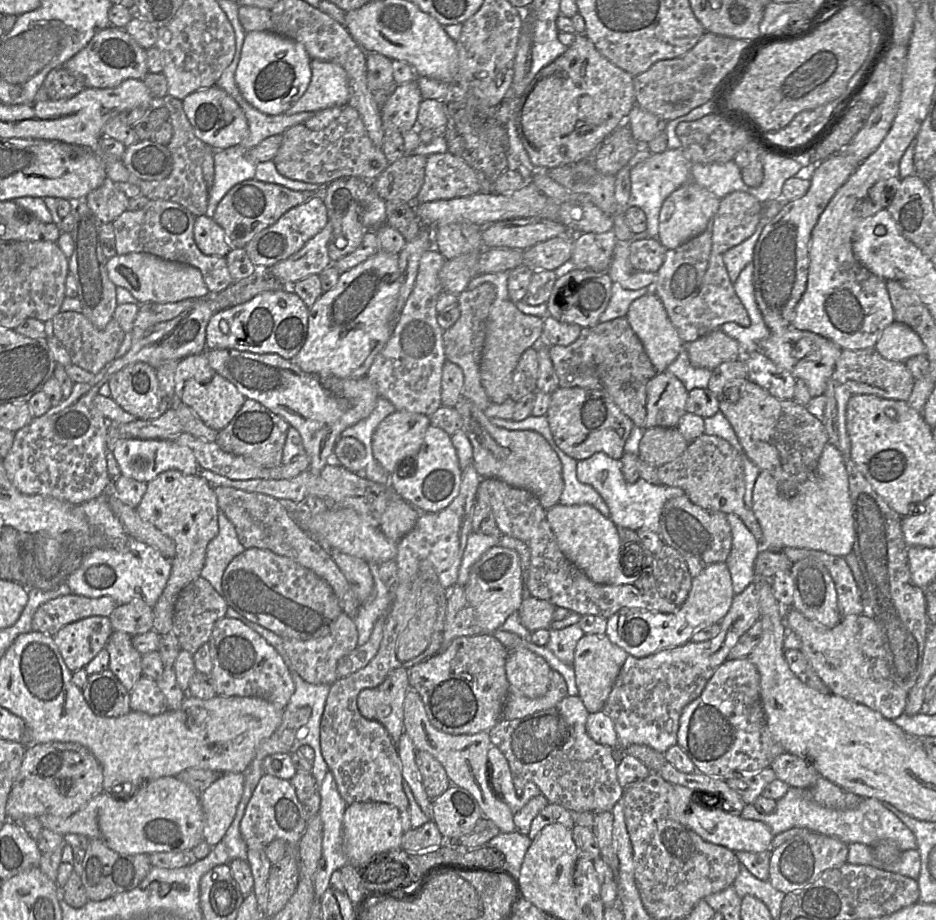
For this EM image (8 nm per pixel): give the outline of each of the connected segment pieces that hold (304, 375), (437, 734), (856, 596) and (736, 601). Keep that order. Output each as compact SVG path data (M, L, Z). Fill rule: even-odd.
M206 349L205 354L211 367L233 383L239 392L282 416L301 435L304 452L310 460L309 469L320 472L333 458L335 444L346 428L367 418L374 410L379 398L376 386L365 376L358 379L343 379L334 376L319 376L303 371L292 359L275 353L253 353L237 349Z
M410 689L404 699L404 733L412 740L416 751L426 751L438 760L446 771L451 785L466 789L477 800L483 817L491 820L502 833L515 831L513 813L499 800L490 785L487 752L492 745L488 732L472 735L450 735L436 729L429 721L420 695Z
M784 548L776 553L784 554L792 563L806 558L821 562L835 584L841 617L864 614L864 604L860 589L843 557L833 556L822 551L799 548Z
M757 579L735 595L728 613L719 623L720 633L711 640L689 641L643 658L627 657L602 709L612 720L621 746L647 745L664 753L677 744L683 709L701 695L740 637L759 620L760 588L761 580Z

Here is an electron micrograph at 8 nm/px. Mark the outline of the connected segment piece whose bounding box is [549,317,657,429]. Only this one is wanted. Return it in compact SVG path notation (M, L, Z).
M626 317L584 327L570 345L550 346L549 355L559 388L602 391L631 419L635 427L644 429L647 415L645 385L657 371Z

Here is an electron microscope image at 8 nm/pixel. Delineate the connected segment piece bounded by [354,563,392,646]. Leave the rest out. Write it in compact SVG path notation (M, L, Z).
M369 563L368 565L373 577L374 587L370 597L360 605L354 618L358 631L358 646L368 641L375 623L386 614L392 600L392 589L389 589L379 576L379 564Z

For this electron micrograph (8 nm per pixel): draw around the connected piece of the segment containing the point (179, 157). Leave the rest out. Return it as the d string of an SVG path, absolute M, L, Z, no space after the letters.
M165 95L157 103L161 103L169 112L169 122L173 128L173 135L167 147L173 160L173 168L170 175L162 180L141 180L138 187L141 195L149 200L162 199L178 203L187 208L195 216L202 216L207 213L209 188L203 178L202 166L207 146L194 133L193 127L189 122L184 109L182 100Z

